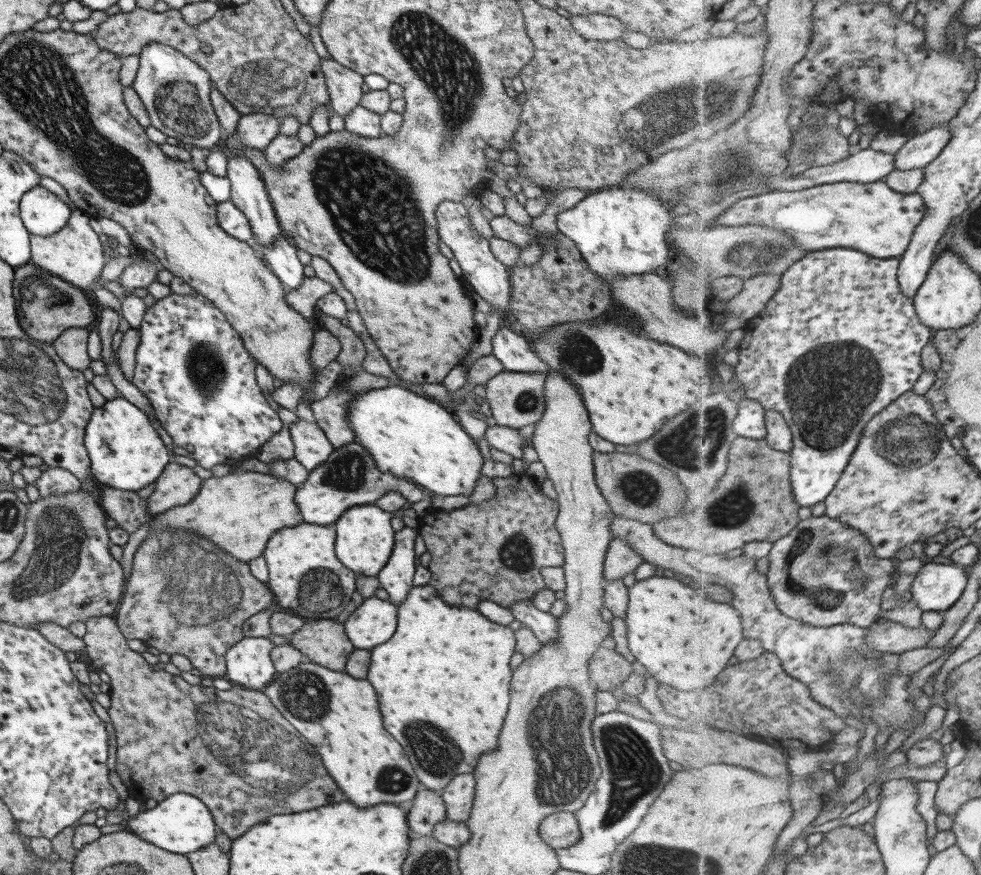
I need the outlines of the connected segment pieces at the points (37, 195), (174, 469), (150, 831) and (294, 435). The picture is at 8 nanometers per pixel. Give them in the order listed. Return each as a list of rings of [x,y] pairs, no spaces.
[[[40,185],[23,193],[18,209],[25,230],[37,236],[51,236],[61,230],[72,211],[63,200]]]
[[[171,460],[154,480],[155,488],[146,498],[148,514],[187,504],[199,492],[201,481],[190,468]]]
[[[175,793],[160,800],[154,808],[137,813],[135,817],[126,818],[126,831],[137,835],[157,848],[172,854],[187,855],[205,848],[215,841],[215,822],[209,810],[189,794]]]
[[[299,401],[294,414],[298,418],[297,422],[288,425],[293,457],[298,464],[310,471],[325,462],[334,449],[317,426],[309,403]]]

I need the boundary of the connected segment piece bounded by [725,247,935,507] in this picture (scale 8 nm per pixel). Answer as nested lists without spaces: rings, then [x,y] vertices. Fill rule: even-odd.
[[[853,247],[823,249],[810,251],[795,264],[792,264],[783,274],[781,288],[768,302],[768,305],[761,311],[759,318],[753,318],[749,322],[749,332],[745,336],[743,348],[738,351],[730,351],[729,360],[725,367],[735,373],[737,380],[745,386],[747,399],[761,403],[768,411],[777,410],[784,414],[789,426],[792,427],[794,436],[794,447],[790,451],[792,454],[791,473],[794,496],[800,506],[815,506],[824,500],[836,488],[842,474],[848,469],[849,462],[852,461],[853,453],[860,444],[862,434],[868,422],[877,416],[884,408],[896,402],[901,396],[914,390],[920,376],[924,373],[922,364],[923,348],[932,344],[931,340],[935,336],[932,328],[921,322],[917,316],[915,298],[908,297],[900,287],[898,272],[900,268],[900,257],[875,258],[864,251]],[[757,334],[761,334],[761,342],[777,342],[777,344],[759,344]]]

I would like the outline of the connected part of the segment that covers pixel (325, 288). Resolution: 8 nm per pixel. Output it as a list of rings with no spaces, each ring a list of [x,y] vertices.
[[[303,277],[302,283],[297,288],[286,289],[284,301],[303,319],[314,324],[317,299],[335,288],[333,284],[318,277]]]

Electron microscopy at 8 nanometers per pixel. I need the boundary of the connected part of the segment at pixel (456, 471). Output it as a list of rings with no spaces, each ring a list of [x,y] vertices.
[[[394,385],[379,390],[371,389],[365,394],[357,394],[348,402],[346,423],[353,433],[354,441],[371,455],[377,470],[404,482],[415,483],[426,494],[466,496],[471,494],[475,480],[480,477],[479,469],[484,459],[477,446],[452,416],[452,410],[444,409],[427,397]]]

